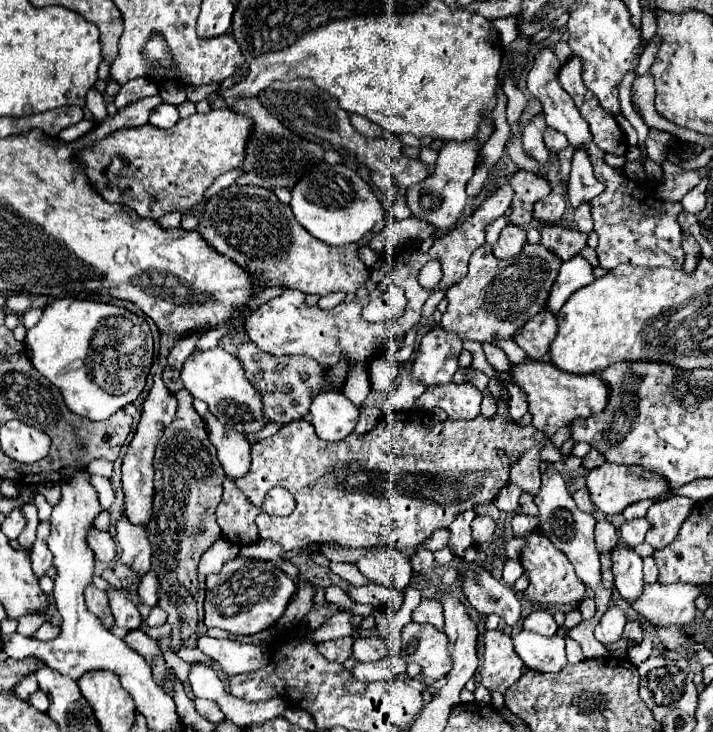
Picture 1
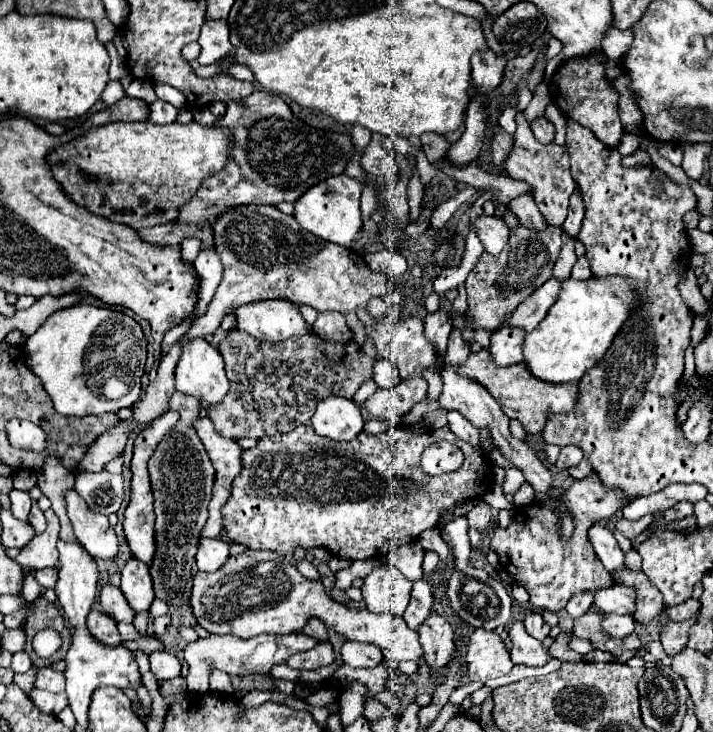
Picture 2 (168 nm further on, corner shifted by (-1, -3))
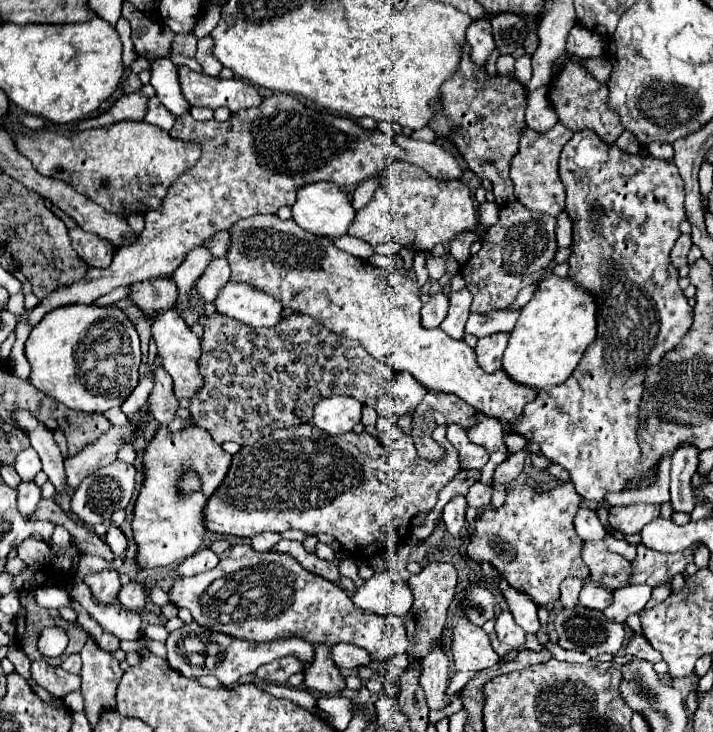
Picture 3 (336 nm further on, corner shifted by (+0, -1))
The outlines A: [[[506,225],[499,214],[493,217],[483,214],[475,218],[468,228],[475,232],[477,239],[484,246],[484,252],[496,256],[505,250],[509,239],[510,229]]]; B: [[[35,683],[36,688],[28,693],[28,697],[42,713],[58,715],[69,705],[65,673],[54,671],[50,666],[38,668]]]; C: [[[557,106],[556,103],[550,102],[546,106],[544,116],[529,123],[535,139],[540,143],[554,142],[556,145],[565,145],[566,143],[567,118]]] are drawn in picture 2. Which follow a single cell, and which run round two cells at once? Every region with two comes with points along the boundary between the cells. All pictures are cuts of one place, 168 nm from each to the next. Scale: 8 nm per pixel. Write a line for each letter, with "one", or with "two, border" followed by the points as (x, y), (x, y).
A: one
B: two, border (36, 688), (50, 692), (64, 691)
C: two, border (543, 116), (554, 126), (553, 141)

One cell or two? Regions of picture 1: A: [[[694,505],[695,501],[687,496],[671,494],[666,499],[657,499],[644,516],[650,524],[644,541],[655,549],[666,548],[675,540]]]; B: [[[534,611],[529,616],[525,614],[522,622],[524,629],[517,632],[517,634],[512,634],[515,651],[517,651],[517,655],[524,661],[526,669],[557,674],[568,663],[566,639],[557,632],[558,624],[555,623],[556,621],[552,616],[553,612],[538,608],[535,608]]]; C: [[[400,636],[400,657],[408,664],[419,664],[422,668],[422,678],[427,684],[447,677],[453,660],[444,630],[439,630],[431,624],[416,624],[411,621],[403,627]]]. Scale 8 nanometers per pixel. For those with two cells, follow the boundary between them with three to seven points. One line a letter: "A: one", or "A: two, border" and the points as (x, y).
A: one
B: two, border (523, 629), (535, 631), (546, 637), (557, 634)
C: one

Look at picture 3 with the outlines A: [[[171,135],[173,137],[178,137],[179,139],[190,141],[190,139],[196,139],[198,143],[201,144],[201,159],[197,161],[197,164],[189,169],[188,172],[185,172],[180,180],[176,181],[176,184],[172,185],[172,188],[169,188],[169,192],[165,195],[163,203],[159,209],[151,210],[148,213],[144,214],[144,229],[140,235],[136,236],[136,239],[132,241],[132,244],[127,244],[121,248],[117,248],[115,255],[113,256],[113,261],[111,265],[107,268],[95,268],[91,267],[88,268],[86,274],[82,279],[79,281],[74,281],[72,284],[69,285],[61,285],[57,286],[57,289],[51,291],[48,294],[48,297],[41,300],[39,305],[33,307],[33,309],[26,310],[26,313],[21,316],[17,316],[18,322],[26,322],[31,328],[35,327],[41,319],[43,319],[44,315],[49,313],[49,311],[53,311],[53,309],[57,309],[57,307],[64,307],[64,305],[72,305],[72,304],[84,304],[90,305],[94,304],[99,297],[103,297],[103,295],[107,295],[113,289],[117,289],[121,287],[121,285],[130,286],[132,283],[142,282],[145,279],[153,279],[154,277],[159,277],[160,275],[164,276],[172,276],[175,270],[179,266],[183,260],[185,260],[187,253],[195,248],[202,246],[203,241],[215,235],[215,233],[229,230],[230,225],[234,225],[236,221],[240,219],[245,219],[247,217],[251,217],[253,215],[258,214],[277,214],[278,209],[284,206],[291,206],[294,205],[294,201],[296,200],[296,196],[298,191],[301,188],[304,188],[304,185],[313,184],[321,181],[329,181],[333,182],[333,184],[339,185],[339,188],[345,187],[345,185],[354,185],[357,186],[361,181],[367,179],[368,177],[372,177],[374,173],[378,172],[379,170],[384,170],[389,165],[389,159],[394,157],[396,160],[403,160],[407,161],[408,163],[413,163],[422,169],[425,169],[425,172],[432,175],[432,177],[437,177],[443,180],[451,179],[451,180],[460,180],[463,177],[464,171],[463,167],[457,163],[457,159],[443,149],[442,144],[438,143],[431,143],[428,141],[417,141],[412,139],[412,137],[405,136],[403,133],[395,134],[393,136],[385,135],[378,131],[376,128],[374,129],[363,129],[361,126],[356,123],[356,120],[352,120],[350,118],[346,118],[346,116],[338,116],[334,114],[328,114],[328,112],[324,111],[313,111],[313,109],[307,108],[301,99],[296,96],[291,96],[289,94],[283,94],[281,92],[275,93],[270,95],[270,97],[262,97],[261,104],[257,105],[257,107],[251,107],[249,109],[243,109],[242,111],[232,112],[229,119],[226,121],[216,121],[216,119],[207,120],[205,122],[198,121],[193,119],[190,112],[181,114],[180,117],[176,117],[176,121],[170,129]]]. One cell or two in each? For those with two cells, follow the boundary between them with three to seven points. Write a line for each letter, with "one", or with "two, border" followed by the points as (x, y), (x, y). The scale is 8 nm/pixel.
A: one

